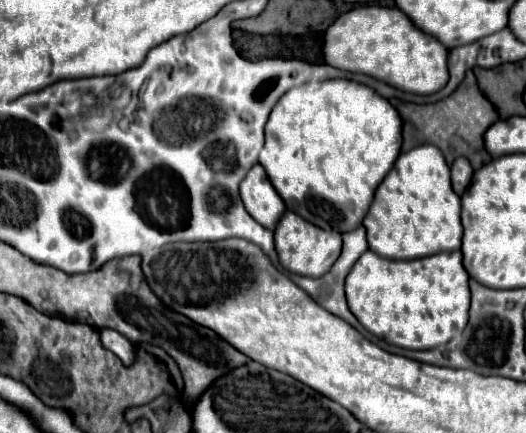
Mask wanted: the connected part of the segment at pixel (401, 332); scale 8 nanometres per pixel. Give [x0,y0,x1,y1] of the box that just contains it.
[346,251,470,349]

